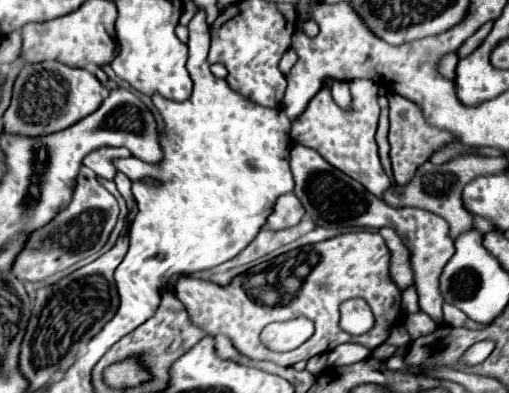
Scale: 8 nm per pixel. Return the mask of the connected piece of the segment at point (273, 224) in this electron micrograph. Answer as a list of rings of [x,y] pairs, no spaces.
[[[287,193],[281,195],[273,207],[273,213],[267,219],[267,227],[269,229],[287,229],[297,225],[305,215],[305,209],[299,201],[299,197],[295,193]]]

